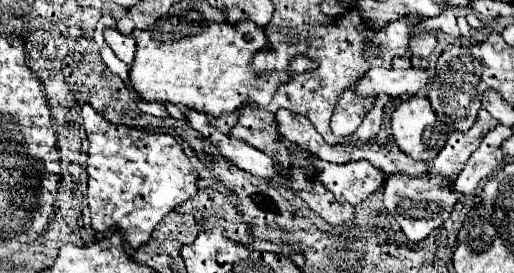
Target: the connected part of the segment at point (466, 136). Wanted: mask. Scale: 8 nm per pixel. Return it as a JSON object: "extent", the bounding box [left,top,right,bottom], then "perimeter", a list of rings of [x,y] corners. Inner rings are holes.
{"extent":[430,108,498,182],"perimeter":[[[480,108],[480,114],[476,118],[474,126],[466,132],[454,130],[446,142],[446,146],[440,150],[440,154],[430,162],[430,168],[438,176],[452,176],[452,182],[458,178],[458,172],[464,168],[464,162],[470,158],[470,154],[480,146],[482,136],[490,132],[494,126],[498,126],[496,118],[492,118],[484,108]]]}

